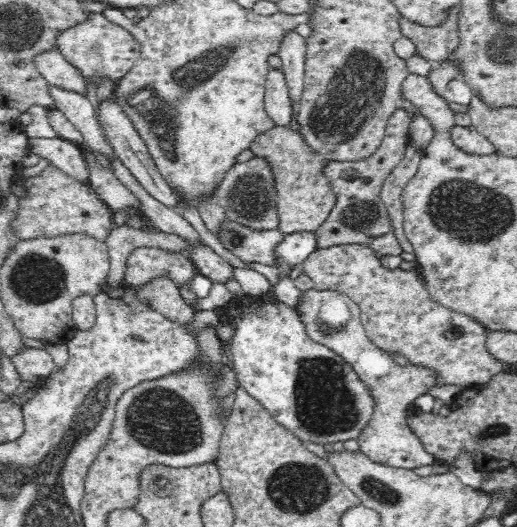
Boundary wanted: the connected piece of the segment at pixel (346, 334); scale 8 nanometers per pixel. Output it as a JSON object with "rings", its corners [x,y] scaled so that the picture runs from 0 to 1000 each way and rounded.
{"rings":[[[602,546],[582,554],[573,588],[590,617],[596,638],[660,676],[712,732],[725,769],[716,803],[692,835],[696,856],[721,877],[750,886],[801,892],[838,882],[841,869],[830,863],[799,818],[791,816],[787,772],[834,731],[847,731],[839,708],[824,696],[799,693],[779,698],[764,691],[754,670],[733,662],[694,615],[694,586],[677,567],[644,550]]]}

